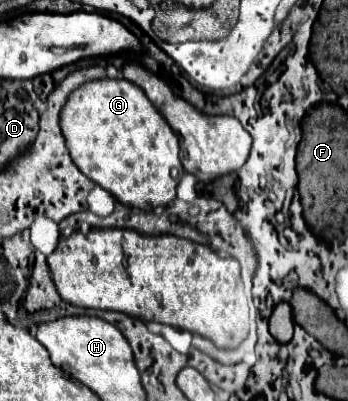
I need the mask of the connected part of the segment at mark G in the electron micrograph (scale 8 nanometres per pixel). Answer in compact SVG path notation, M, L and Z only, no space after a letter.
M103 78L77 88L61 110L61 130L75 166L89 180L111 192L121 204L149 212L175 200L177 184L184 173L179 157L179 137L173 134L169 124L165 124L165 118L157 112L157 108L153 108L145 92L141 92L141 88L137 88L129 80Z

